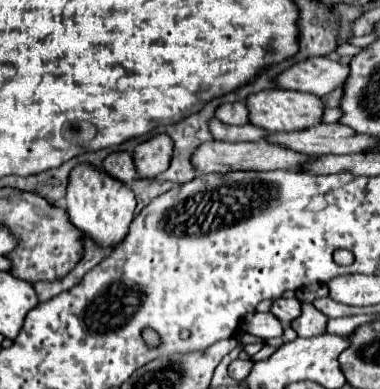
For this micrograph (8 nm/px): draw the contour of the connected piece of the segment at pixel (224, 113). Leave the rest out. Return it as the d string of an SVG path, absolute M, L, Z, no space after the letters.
M234 102L234 104L222 104L216 110L216 118L224 124L232 124L232 126L244 126L248 124L248 108L244 102Z

